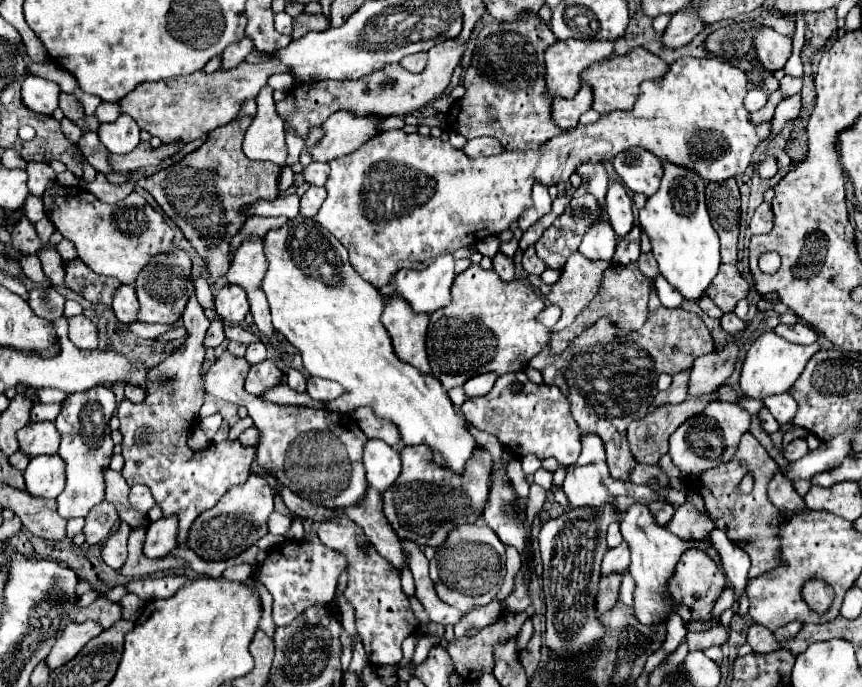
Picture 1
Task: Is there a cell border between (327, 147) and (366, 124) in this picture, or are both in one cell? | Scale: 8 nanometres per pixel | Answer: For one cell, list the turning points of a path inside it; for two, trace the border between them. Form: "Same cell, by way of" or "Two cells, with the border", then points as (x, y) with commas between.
Same cell, by way of (343, 129)

